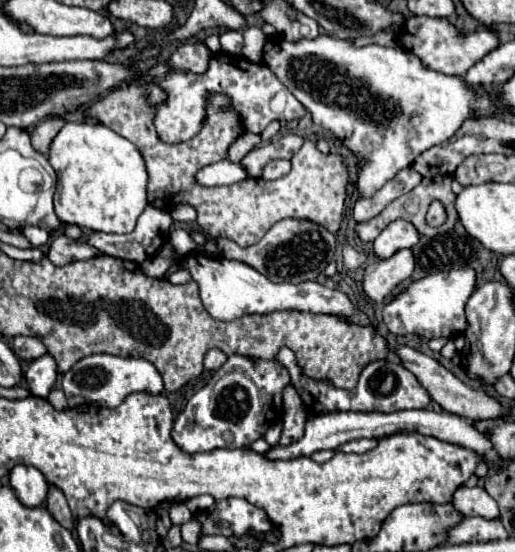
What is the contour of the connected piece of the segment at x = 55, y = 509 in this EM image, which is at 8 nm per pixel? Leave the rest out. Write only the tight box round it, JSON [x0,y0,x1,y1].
[45,485,75,531]

